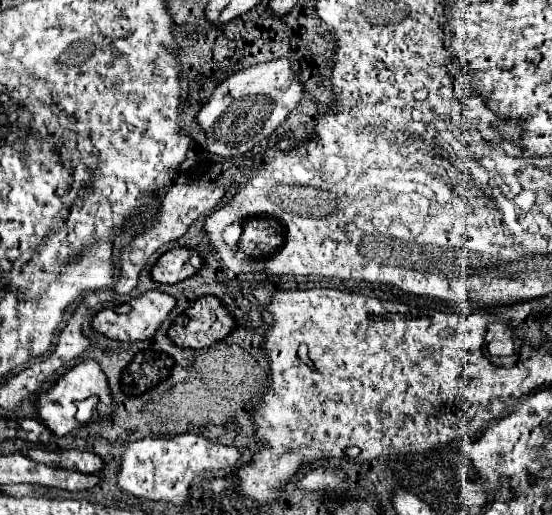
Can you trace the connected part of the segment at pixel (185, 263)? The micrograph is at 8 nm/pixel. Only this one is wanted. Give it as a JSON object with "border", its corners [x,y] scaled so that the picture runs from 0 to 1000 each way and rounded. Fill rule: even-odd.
{"border":[[[315,480],[301,487],[275,518],[275,542],[290,550],[322,550],[359,530],[366,515],[370,515],[370,503],[355,483]]]}

